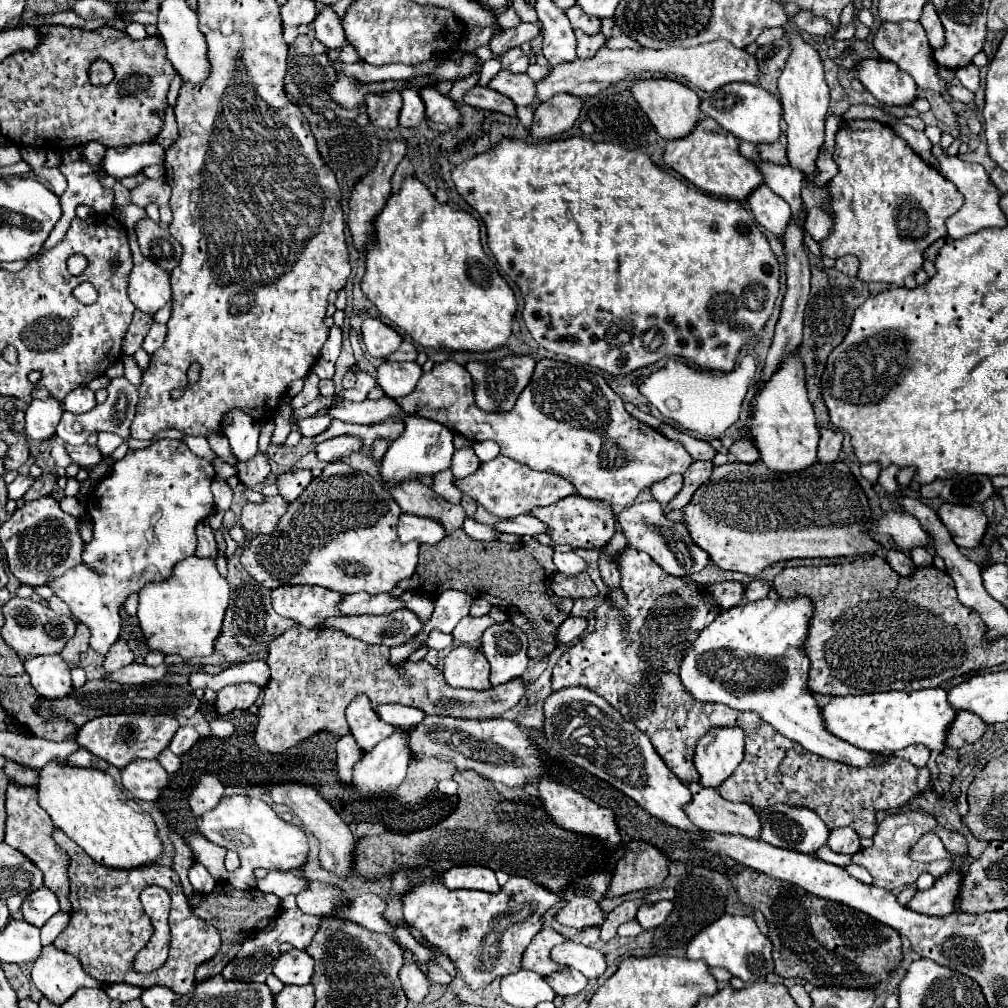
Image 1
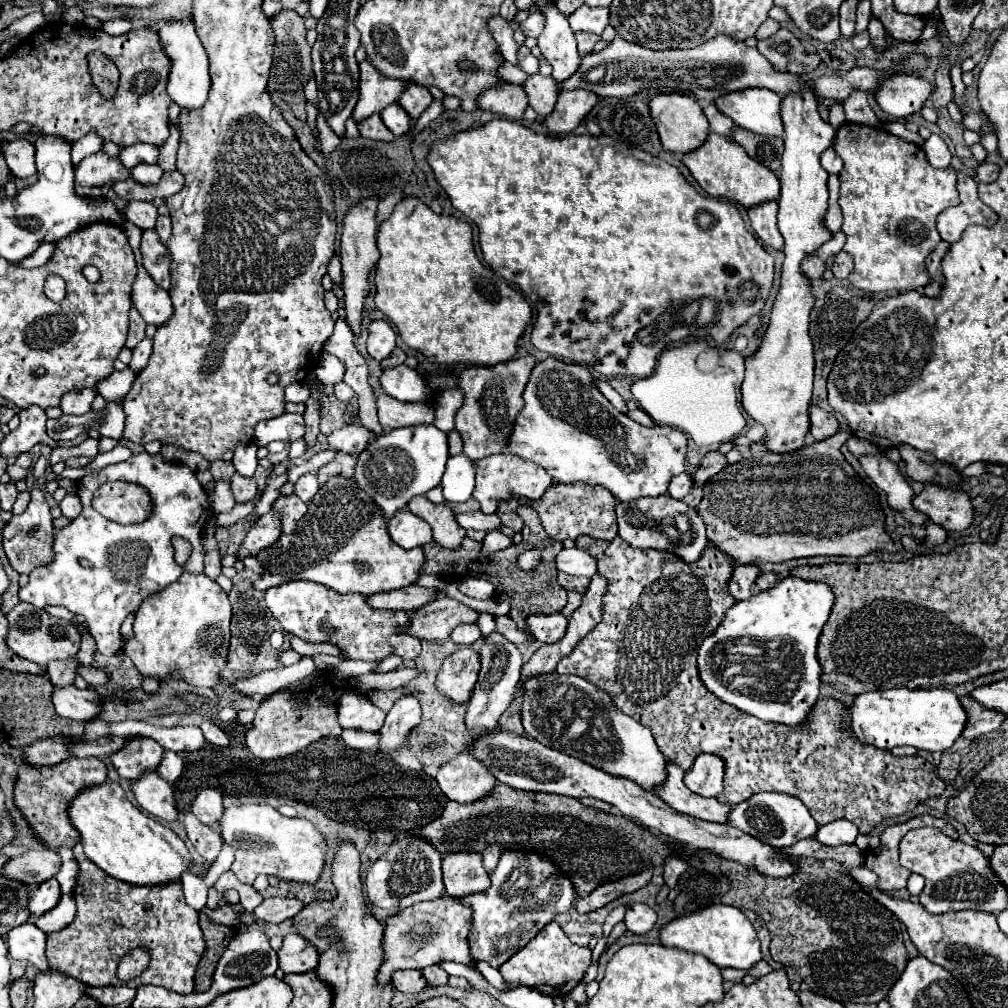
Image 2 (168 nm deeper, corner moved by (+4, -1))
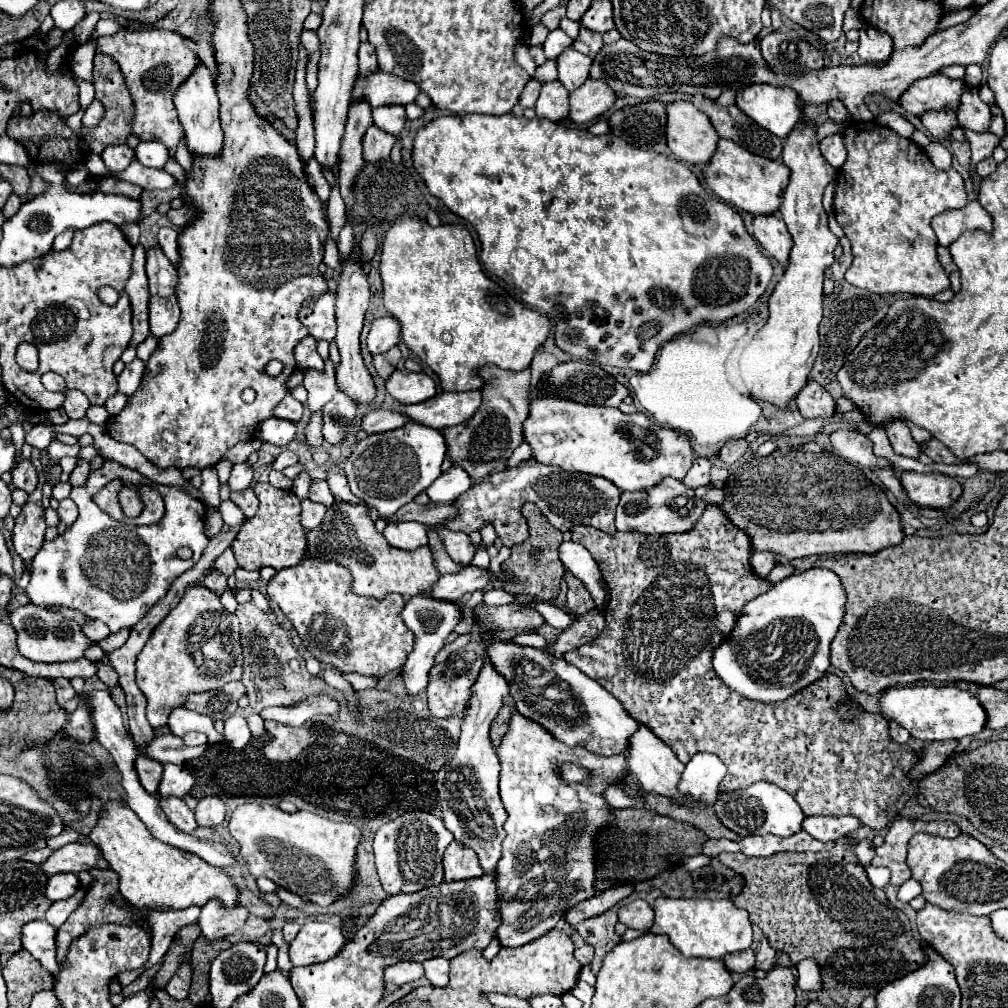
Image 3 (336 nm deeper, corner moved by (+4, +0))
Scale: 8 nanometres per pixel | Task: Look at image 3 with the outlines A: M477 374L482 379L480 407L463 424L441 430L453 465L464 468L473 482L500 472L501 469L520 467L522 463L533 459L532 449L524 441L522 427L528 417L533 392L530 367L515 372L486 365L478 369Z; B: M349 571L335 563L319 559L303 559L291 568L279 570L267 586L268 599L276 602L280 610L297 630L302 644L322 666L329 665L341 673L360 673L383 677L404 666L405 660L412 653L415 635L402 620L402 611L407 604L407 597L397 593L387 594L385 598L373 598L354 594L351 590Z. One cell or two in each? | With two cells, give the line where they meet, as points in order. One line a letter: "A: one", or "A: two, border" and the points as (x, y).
A: two, border (523, 440), (504, 462), (505, 467)
B: one

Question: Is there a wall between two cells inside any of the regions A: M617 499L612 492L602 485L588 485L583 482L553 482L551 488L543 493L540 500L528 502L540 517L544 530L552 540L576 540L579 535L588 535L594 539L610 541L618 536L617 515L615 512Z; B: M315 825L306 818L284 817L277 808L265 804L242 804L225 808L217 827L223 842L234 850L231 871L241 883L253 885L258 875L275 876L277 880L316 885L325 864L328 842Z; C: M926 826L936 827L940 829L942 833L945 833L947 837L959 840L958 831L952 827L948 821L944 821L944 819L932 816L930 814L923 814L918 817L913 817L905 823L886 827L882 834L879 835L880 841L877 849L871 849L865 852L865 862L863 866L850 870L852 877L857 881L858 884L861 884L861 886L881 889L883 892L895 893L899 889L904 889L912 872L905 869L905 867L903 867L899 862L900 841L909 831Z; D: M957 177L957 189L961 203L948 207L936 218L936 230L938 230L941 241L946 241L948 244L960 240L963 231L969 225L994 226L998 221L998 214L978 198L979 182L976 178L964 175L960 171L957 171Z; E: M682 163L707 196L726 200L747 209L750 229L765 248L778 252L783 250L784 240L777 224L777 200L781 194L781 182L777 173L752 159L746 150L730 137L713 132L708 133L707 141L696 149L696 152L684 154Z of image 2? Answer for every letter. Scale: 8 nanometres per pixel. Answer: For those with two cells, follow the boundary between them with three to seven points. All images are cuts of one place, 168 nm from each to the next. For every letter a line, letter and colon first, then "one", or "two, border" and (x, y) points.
A: one
B: one
C: two, border (863, 866), (867, 866), (875, 874), (877, 887)
D: one
E: two, border (776, 201), (767, 200), (747, 209)

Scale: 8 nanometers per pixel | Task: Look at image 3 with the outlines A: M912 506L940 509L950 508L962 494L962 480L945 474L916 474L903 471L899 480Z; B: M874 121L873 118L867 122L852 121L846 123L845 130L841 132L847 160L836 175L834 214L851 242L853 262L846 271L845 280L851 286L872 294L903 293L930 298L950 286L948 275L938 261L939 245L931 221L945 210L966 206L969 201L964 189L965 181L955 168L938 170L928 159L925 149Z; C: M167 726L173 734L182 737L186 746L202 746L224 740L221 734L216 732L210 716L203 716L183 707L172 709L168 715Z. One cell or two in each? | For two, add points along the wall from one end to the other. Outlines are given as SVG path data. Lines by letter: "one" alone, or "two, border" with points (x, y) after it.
A: one
B: one
C: two, border (182, 737), (188, 731), (199, 730), (209, 742)

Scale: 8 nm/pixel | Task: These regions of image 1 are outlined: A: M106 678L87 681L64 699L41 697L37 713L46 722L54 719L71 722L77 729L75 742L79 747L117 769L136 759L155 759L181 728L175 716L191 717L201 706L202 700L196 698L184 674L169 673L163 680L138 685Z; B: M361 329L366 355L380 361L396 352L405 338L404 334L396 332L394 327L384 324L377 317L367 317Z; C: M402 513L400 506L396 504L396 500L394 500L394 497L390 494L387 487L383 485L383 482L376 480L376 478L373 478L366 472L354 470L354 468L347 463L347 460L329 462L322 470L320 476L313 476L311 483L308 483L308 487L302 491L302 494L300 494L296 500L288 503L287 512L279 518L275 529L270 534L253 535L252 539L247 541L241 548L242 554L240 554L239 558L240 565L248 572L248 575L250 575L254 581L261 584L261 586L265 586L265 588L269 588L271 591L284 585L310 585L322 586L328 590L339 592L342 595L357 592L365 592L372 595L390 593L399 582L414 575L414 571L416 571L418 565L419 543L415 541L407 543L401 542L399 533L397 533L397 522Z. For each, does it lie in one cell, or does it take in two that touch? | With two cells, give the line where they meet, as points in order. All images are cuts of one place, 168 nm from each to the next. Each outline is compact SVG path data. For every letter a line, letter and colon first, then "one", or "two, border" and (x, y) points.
A: two, border (174, 717), (162, 713), (102, 714), (86, 721), (77, 729)
B: one
C: one

